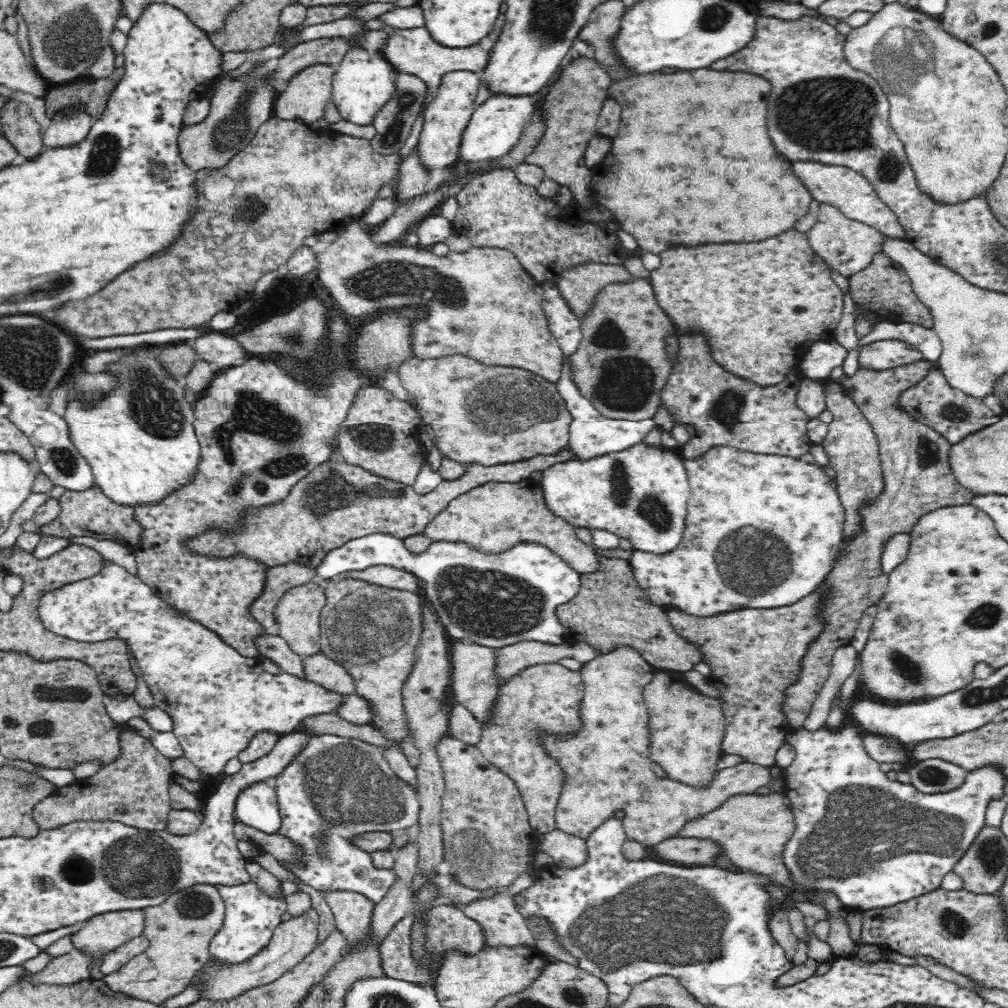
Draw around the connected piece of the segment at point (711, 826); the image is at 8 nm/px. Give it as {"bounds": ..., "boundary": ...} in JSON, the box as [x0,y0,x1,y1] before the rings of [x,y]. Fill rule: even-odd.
{"bounds":[674,793,794,888],"boundary":[[[783,793],[768,795],[738,794],[722,802],[716,810],[688,820],[684,828],[674,838],[698,838],[712,841],[724,851],[724,855],[738,867],[758,875],[768,877],[783,888],[792,888],[793,882],[789,868],[783,860],[783,848],[793,838],[794,813],[790,799]]]}

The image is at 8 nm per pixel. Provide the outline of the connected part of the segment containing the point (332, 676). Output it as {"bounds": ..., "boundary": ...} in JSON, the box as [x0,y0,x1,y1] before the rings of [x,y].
{"bounds":[303,653,355,695],"boundary":[[[316,653],[303,658],[305,678],[326,687],[340,695],[352,695],[355,692],[354,679],[339,663],[325,654]]]}

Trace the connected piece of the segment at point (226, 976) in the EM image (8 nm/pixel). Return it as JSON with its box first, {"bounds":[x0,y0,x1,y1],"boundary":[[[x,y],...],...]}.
{"bounds":[198,908,319,1000],"boundary":[[[309,908],[301,916],[282,921],[273,930],[270,940],[252,958],[239,963],[218,963],[209,959],[202,965],[198,976],[202,981],[201,998],[204,1000],[232,1000],[254,987],[266,986],[292,970],[319,942],[319,916]]]}

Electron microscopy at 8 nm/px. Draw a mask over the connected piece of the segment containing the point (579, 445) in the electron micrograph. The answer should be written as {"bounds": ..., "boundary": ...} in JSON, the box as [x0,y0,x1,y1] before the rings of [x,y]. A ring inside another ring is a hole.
{"bounds":[556,358,659,461],"boundary":[[[566,358],[566,363],[564,363],[562,368],[560,380],[556,384],[559,397],[563,399],[566,408],[572,415],[573,420],[569,428],[567,446],[574,451],[574,459],[578,459],[578,461],[588,460],[592,457],[605,454],[622,452],[622,450],[626,450],[630,446],[642,442],[648,436],[649,432],[659,427],[652,419],[644,421],[634,421],[632,419],[614,420],[601,415],[590,401],[584,399],[580,388],[576,385],[574,377],[572,377],[572,367],[568,363],[568,358]]]}

